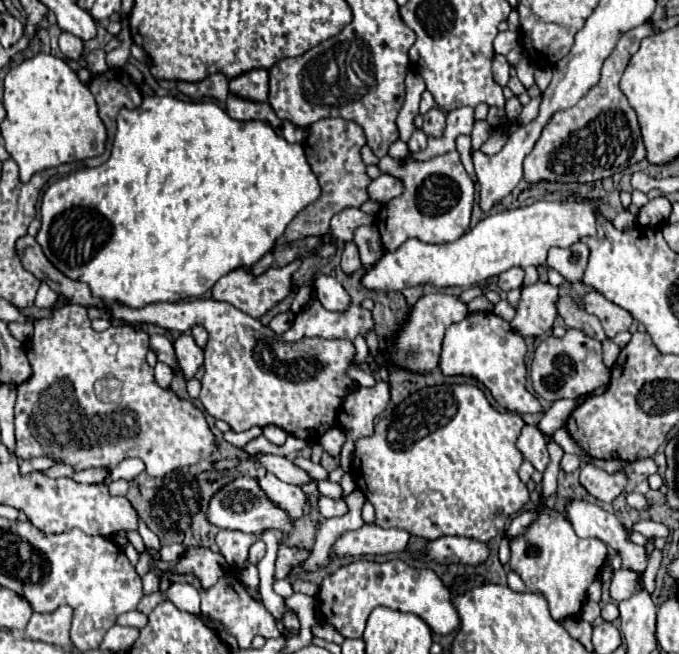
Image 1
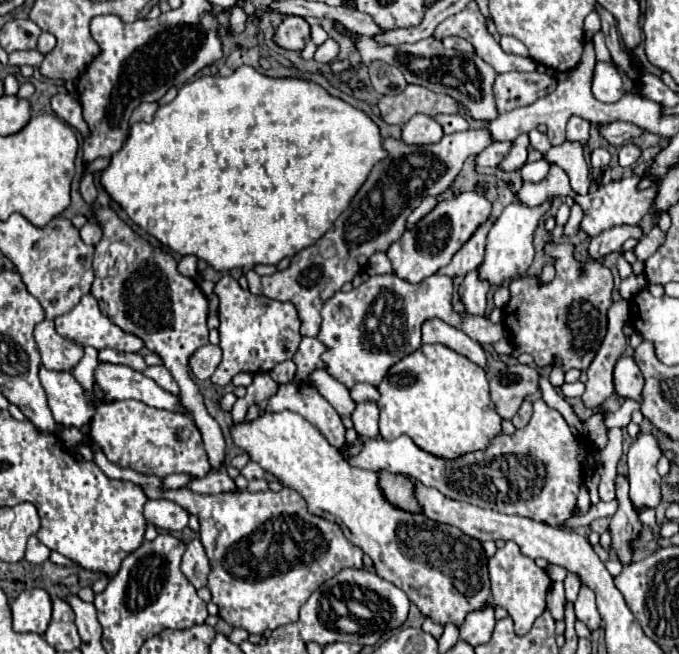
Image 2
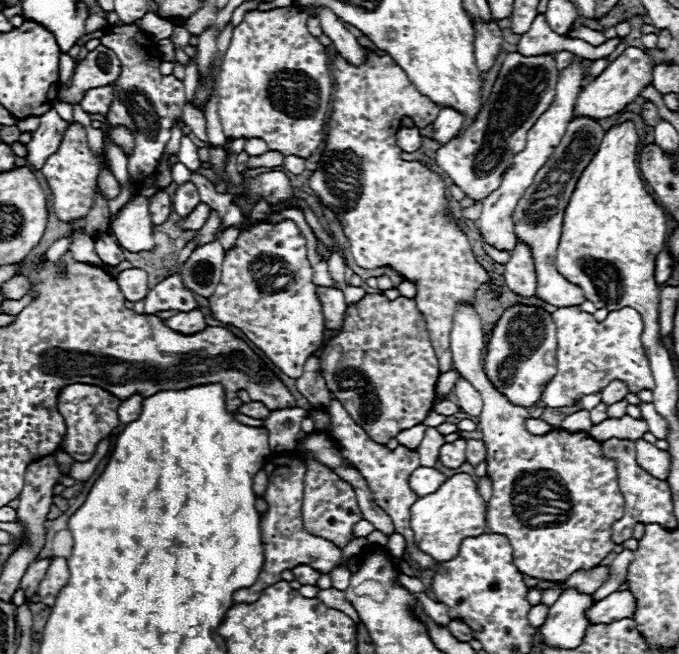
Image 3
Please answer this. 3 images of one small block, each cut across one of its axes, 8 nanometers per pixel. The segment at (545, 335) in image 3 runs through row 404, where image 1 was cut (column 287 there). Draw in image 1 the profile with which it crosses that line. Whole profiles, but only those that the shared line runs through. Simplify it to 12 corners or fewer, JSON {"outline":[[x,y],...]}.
{"outline":[[238,476],[212,494],[206,520],[256,536],[292,522]]}

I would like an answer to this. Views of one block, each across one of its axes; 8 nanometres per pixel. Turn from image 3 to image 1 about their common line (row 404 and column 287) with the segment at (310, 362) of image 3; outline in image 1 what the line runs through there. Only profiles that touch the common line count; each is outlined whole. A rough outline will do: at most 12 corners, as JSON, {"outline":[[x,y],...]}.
{"outline":[[292,312],[278,314],[270,322],[270,330],[282,336],[292,322]]}

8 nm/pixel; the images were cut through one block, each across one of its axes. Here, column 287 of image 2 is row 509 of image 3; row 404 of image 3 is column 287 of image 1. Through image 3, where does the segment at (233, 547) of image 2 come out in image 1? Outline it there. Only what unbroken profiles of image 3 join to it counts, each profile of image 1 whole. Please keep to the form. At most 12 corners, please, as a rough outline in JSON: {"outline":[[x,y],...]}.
{"outline":[[274,474],[258,484],[268,500],[298,520],[308,508],[300,486],[286,484]]}

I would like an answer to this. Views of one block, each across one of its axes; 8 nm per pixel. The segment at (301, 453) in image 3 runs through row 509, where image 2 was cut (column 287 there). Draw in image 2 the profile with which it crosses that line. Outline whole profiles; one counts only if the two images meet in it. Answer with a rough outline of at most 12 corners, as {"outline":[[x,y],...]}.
{"outline":[[222,276],[218,332],[224,354],[210,378],[270,372],[302,336],[292,302],[242,290]]}

